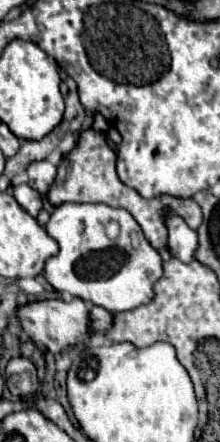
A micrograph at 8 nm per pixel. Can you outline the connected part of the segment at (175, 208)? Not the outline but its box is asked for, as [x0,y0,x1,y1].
[47,129,201,249]

